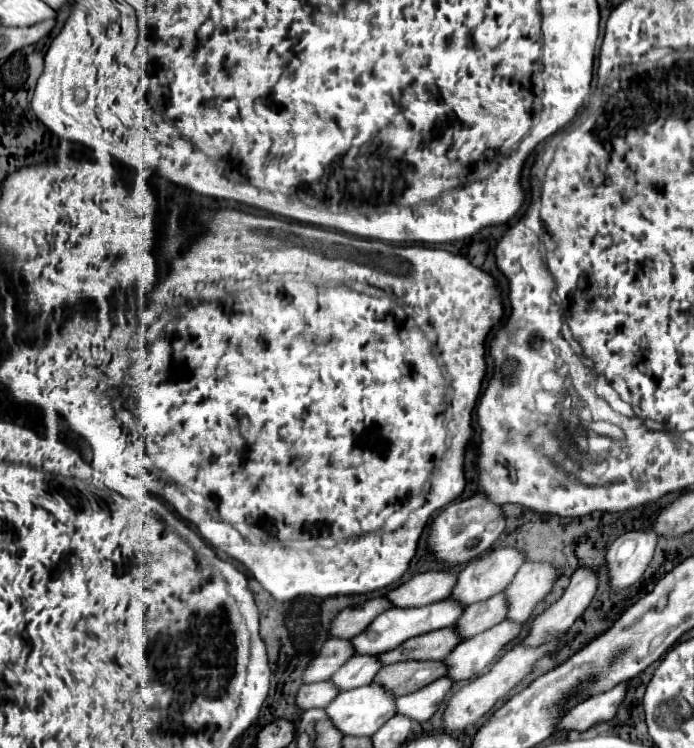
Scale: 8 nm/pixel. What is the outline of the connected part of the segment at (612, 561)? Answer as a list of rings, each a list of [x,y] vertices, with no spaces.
[[[641,528],[621,534],[611,544],[607,550],[607,568],[611,586],[615,590],[627,588],[643,576],[647,564],[655,554],[657,538],[659,536],[655,536],[653,530]]]

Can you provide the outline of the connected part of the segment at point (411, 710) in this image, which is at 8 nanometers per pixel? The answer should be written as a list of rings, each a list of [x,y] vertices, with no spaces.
[[[443,676],[437,682],[421,688],[409,696],[401,696],[397,700],[397,710],[399,710],[399,714],[413,718],[415,722],[425,722],[439,710],[441,702],[447,698],[447,692],[451,692],[453,686],[455,686],[453,680],[449,676]]]

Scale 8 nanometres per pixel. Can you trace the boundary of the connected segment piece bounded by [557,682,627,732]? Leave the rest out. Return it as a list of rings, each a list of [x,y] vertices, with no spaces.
[[[627,682],[615,686],[609,692],[603,692],[599,696],[593,696],[593,698],[589,698],[585,702],[577,704],[573,710],[569,710],[563,716],[563,720],[559,722],[557,730],[561,730],[561,732],[569,732],[569,730],[585,732],[593,724],[613,720],[613,716],[617,714],[619,704],[625,698],[625,690],[627,690]]]

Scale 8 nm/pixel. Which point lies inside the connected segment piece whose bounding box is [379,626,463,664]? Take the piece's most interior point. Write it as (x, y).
(436, 645)

